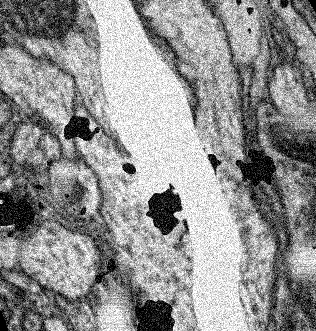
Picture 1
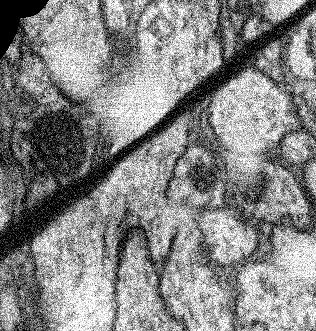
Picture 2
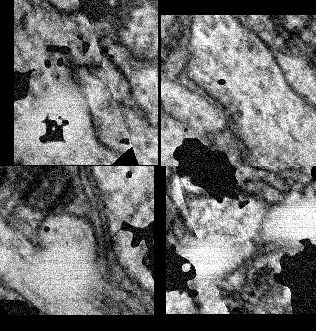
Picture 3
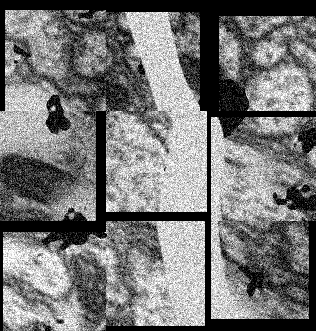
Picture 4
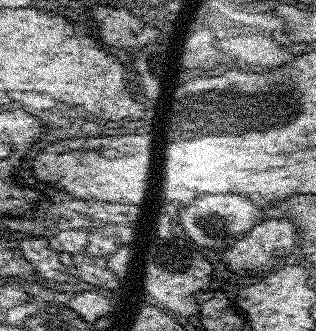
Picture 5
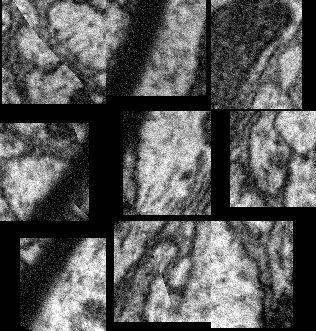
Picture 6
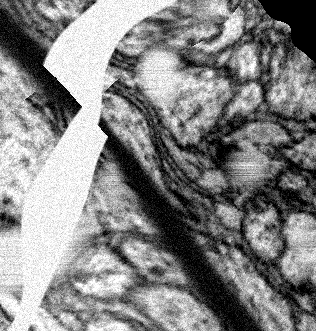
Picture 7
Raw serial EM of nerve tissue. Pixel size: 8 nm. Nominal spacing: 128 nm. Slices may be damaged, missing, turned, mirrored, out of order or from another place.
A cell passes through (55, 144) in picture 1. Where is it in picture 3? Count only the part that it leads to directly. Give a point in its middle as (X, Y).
(144, 33)

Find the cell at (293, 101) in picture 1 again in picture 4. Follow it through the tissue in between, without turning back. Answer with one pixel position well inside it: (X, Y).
(46, 271)

